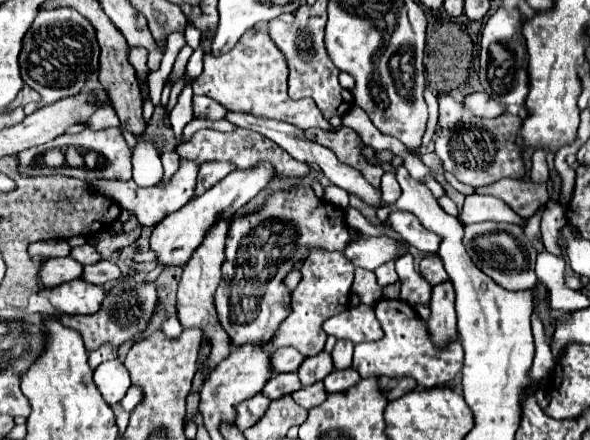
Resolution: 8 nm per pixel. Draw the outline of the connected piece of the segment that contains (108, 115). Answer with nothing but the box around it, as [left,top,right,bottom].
[80,95,120,131]

